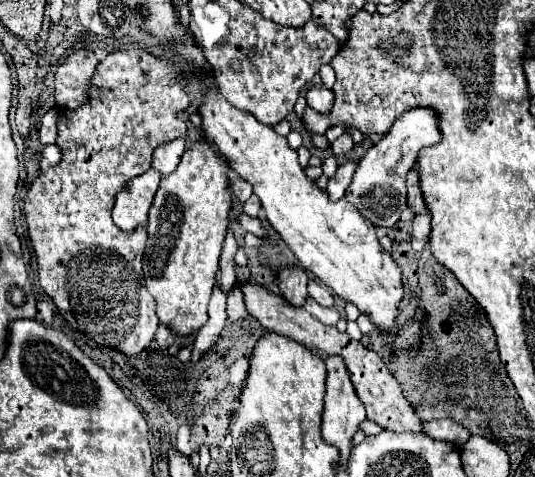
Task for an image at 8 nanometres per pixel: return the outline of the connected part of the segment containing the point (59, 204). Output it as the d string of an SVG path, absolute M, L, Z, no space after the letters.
M129 47L129 49L119 49L119 51L113 51L111 55L107 55L99 65L97 65L97 73L95 73L95 79L93 79L93 87L89 91L91 95L91 101L87 107L79 107L75 111L61 111L59 113L59 139L57 139L57 145L61 147L63 151L63 159L57 167L47 167L41 171L41 175L33 181L27 197L25 197L25 219L27 219L27 225L29 225L29 237L31 237L31 243L33 243L33 251L37 255L37 265L39 265L39 285L41 289L53 299L53 303L57 305L59 313L63 315L63 319L73 327L73 329L79 329L83 331L89 339L93 339L95 343L99 345L105 345L105 347L115 347L127 355L137 355L141 353L145 347L149 347L155 331L157 331L157 325L159 325L159 319L157 319L157 313L155 313L155 299L153 295L147 291L147 285L145 285L145 275L143 275L143 251L145 251L145 241L147 241L146 228L138 228L134 232L121 231L113 219L111 219L111 211L113 211L113 205L115 205L115 197L119 191L123 191L123 187L143 175L149 167L151 167L151 155L155 151L155 147L175 139L175 137L181 137L187 133L187 123L185 123L185 113L187 113L187 107L189 107L189 95L187 95L187 75L185 71L181 69L181 65L173 59L167 59L167 57L155 57L151 53L147 53L145 49L141 47Z

